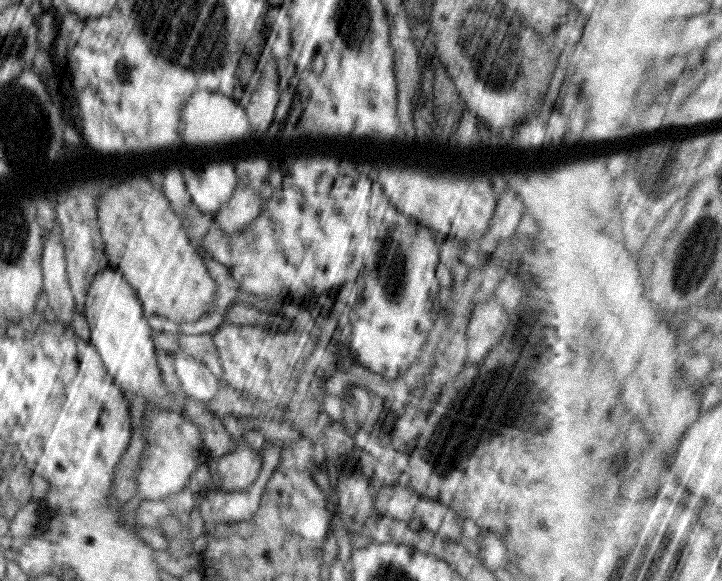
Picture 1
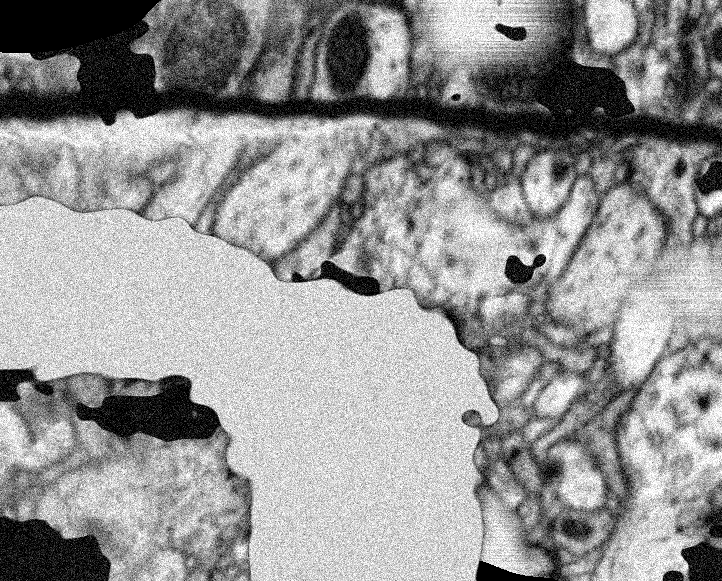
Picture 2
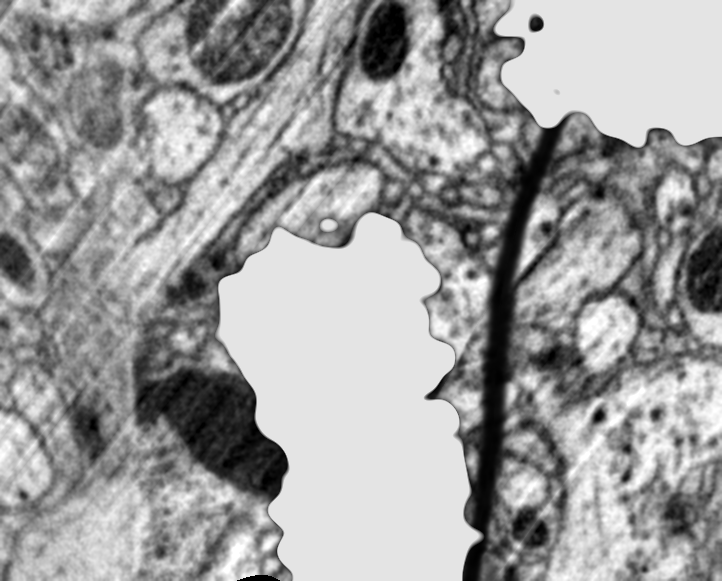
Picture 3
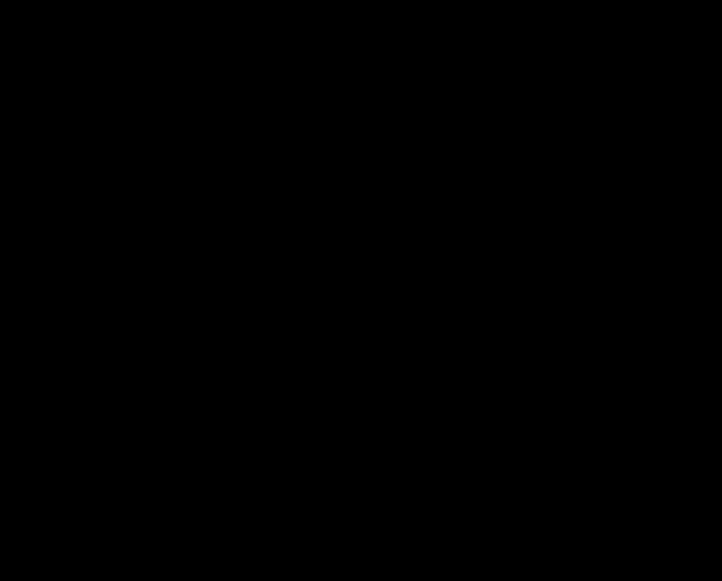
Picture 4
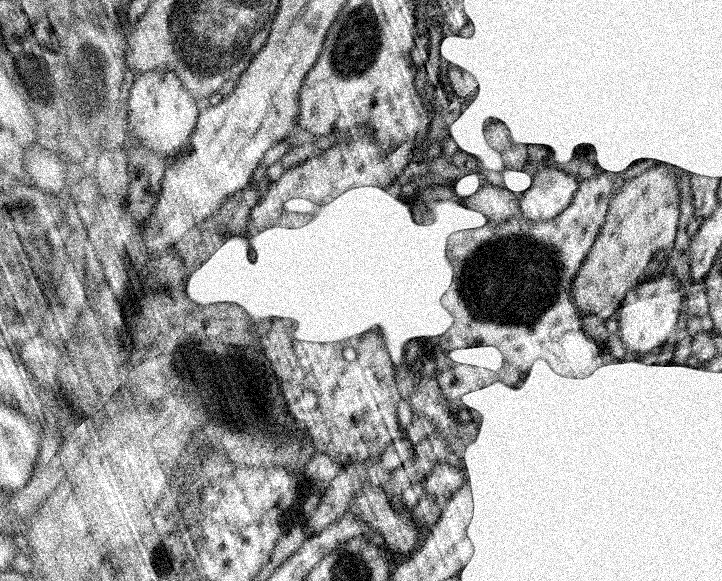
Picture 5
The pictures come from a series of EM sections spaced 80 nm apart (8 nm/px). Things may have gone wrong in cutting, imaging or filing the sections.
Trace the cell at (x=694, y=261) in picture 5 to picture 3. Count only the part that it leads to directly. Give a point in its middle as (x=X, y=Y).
(x=664, y=281)

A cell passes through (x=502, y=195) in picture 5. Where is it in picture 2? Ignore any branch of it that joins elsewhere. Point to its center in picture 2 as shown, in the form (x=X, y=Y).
(x=508, y=198)

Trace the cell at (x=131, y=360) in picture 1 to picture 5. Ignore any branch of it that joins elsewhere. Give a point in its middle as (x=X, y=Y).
(x=650, y=316)

